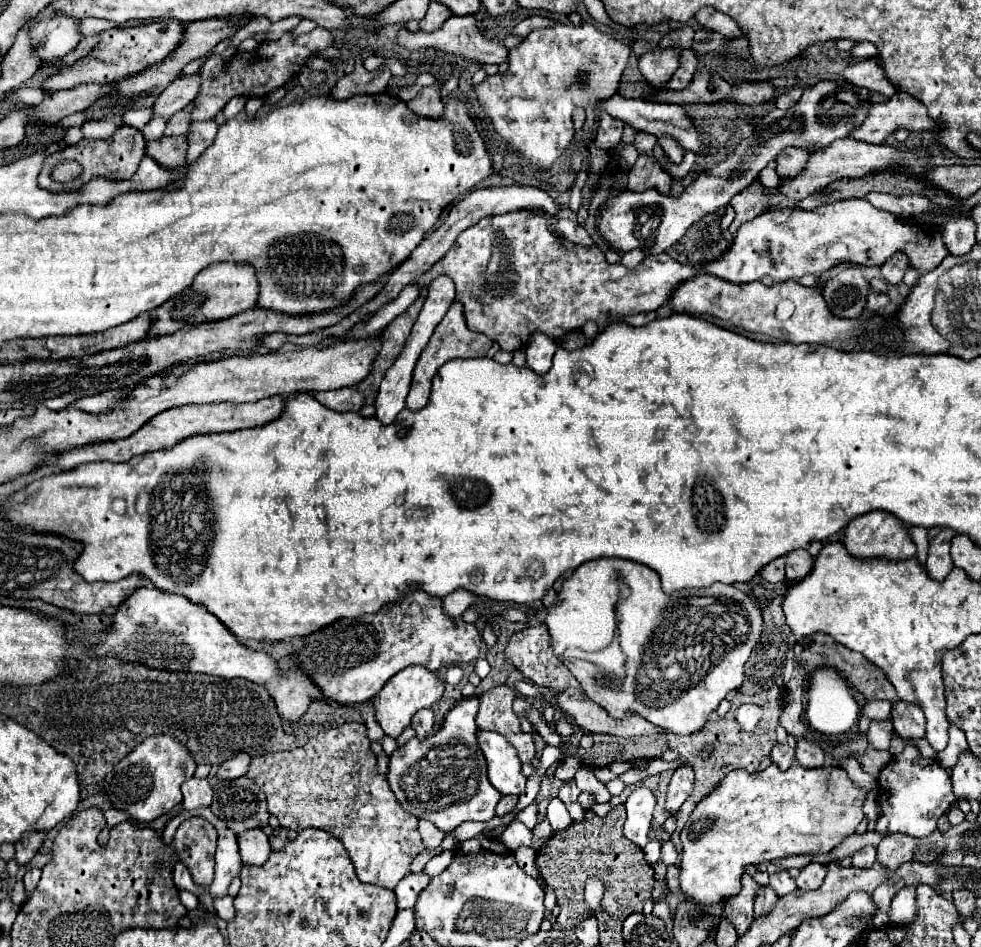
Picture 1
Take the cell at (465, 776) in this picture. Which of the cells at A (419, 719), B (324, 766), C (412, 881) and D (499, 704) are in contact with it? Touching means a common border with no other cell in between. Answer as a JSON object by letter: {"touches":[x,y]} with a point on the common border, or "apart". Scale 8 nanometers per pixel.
{"A":{"touches":[426,737]},"B":{"touches":[397,801]},"C":"apart","D":{"touches":[476,714]}}

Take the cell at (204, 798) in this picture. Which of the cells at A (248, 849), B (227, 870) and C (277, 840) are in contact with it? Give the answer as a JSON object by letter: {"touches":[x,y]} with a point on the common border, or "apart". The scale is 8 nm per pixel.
{"A":"apart","B":{"touches":[196,807]},"C":"apart"}

